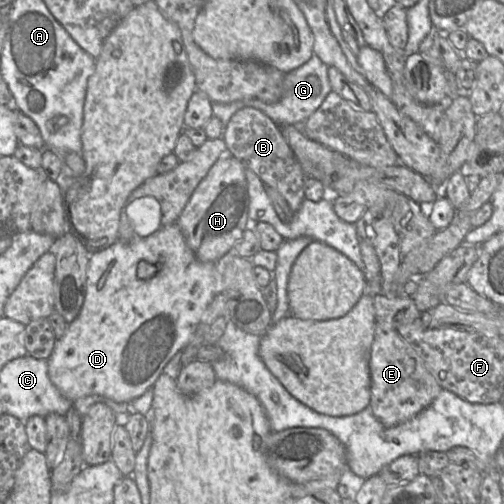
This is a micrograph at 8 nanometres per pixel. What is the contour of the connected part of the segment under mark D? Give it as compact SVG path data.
M177 223L160 228L148 237L135 237L130 242L116 241L113 245L91 254L87 269L86 294L81 310L78 316L67 325L64 336L56 340L54 349L47 359L48 375L52 384L62 396L73 402L82 397L100 395L118 403L131 403L144 394L148 388L152 388L171 358L187 345L204 311L215 297L215 268L216 263L201 262L197 259L187 245Z

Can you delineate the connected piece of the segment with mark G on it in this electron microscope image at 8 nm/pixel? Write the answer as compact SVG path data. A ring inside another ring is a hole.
M313 53L307 62L285 73L283 79L283 94L278 102L267 104L255 98L231 103L212 102L213 116L220 119L224 126L226 126L238 110L244 107L253 107L262 111L279 126L301 126L323 103L328 93L332 91L328 79L328 67L329 66L324 64L320 58Z

